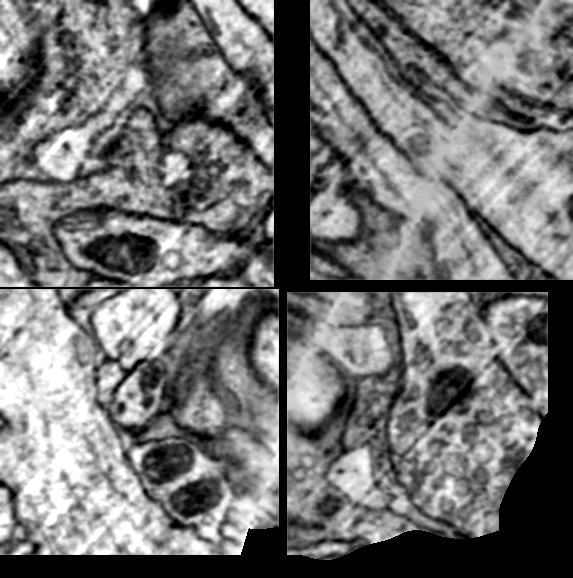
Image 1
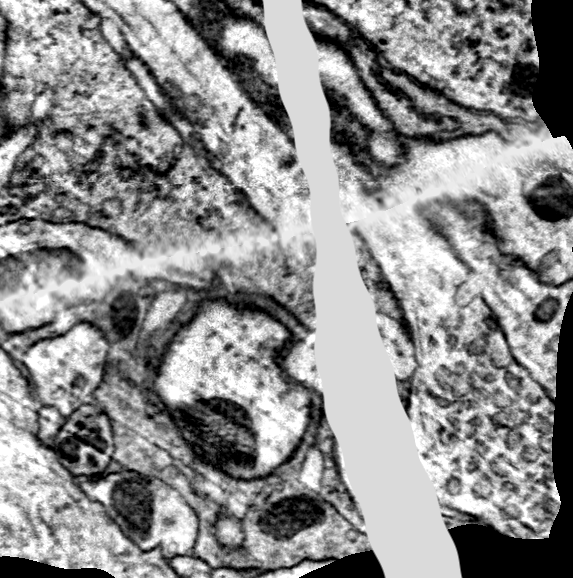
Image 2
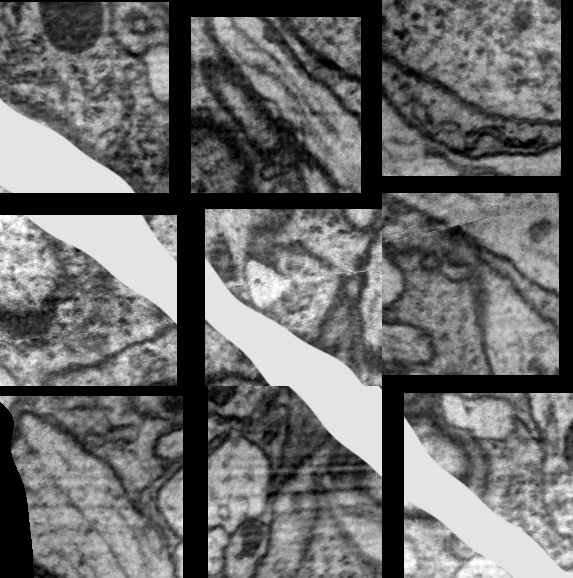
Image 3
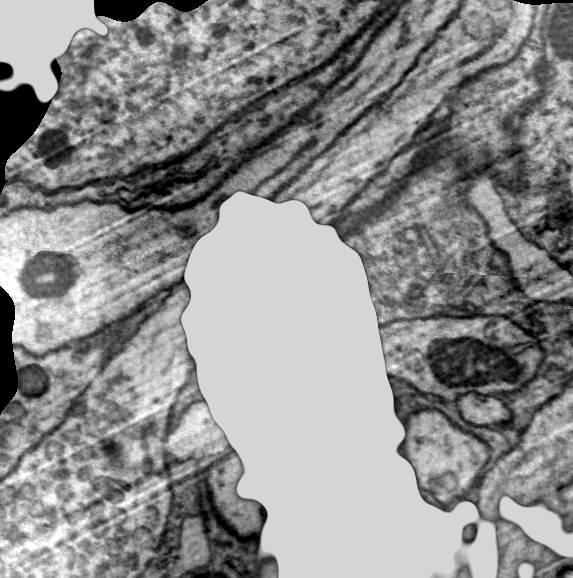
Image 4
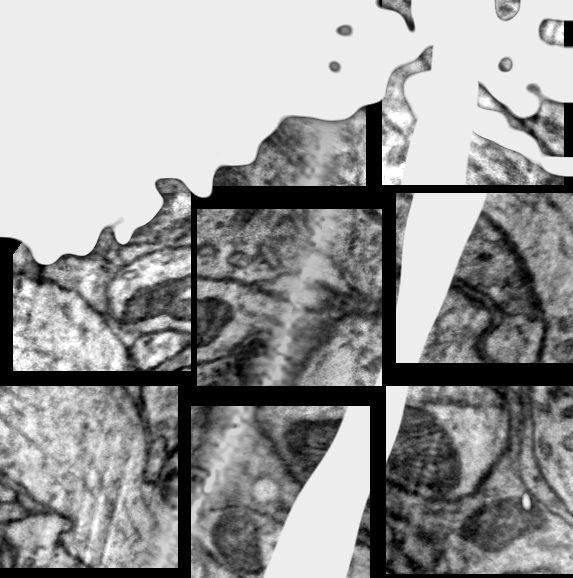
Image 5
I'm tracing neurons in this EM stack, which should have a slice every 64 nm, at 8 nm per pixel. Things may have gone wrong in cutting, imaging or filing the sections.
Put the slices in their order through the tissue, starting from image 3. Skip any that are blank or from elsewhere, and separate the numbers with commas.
3, 1, 4, 2, 5

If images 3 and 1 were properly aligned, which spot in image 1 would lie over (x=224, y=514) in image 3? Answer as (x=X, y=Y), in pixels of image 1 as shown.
(x=129, y=348)

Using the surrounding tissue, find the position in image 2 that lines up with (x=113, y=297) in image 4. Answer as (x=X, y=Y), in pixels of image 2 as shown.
(x=483, y=213)

